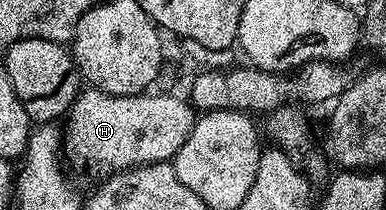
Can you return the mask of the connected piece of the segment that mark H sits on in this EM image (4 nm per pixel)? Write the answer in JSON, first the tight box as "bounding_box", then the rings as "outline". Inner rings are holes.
{"bounding_box":[65,87,197,179],"outline":[[[99,87],[84,88],[66,114],[65,157],[69,165],[71,160],[71,165],[75,169],[88,169],[91,173],[100,173],[100,178],[107,179],[129,169],[154,165],[157,161],[170,162],[181,147],[181,143],[185,143],[185,139],[189,139],[193,131],[197,110],[186,96],[174,97],[171,93],[152,92],[150,95],[121,97],[114,92],[111,92],[112,94],[103,92],[107,91]]]}

